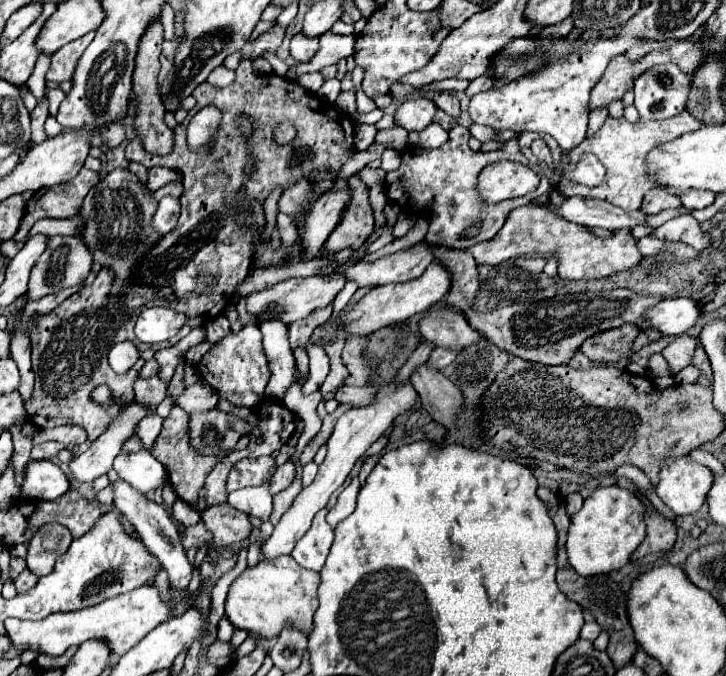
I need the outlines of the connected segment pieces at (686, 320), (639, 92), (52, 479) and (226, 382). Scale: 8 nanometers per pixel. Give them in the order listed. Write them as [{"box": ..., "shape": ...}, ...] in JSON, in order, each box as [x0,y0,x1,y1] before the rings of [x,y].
[{"box":[637,298,701,338],"shape":[[[665,298],[657,306],[649,308],[645,318],[637,324],[639,330],[655,328],[663,338],[679,336],[693,328],[701,314],[701,306],[693,298]]]},{"box":[633,66,689,120],"shape":[[[655,66],[637,78],[633,88],[641,120],[663,120],[685,110],[689,78],[679,66]]]},{"box":[23,460,71,500],"shape":[[[51,460],[29,462],[23,480],[23,492],[33,500],[55,500],[71,488],[65,472]]]},{"box":[197,324,269,408],"shape":[[[247,324],[239,334],[229,334],[227,338],[223,338],[219,344],[211,348],[211,352],[203,356],[203,360],[197,366],[197,372],[209,386],[213,386],[213,390],[221,400],[227,400],[235,406],[249,406],[249,408],[259,404],[265,386],[269,382],[269,364],[263,352],[259,326]]]}]

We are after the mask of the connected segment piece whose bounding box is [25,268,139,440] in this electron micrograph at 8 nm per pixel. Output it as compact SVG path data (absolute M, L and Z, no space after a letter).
M101 268L97 278L93 280L93 284L81 288L77 294L73 294L63 304L59 304L53 312L31 316L33 328L31 328L29 340L31 340L31 360L33 360L33 372L35 372L35 386L33 386L31 400L25 402L27 416L29 418L43 416L43 418L49 418L49 420L63 420L65 424L77 424L87 432L89 440L95 440L107 428L107 424L111 422L111 418L119 410L117 406L111 406L111 408L95 406L91 402L91 390L99 384L109 384L111 392L119 398L119 402L131 402L133 400L133 382L139 374L139 362L125 374L115 374L107 366L107 352L117 342L131 340L139 348L139 342L133 334L135 320L125 320L125 322L119 320L121 318L121 306L117 306L117 302L113 302L113 298L109 298L111 284L113 284L113 270Z

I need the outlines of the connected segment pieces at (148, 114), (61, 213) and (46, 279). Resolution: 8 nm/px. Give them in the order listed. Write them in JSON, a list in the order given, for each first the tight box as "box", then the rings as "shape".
[{"box":[133,20,173,156],"shape":[[[157,20],[151,22],[151,26],[145,30],[141,36],[141,46],[137,48],[137,62],[135,62],[135,72],[133,72],[133,96],[139,100],[137,106],[137,116],[135,116],[135,132],[141,138],[143,148],[149,154],[159,154],[165,156],[173,150],[173,130],[165,126],[165,108],[159,100],[159,88],[157,88],[157,74],[159,74],[159,54],[161,54],[161,44],[163,44],[163,26]]]},{"box":[13,168,97,242],"shape":[[[81,168],[73,180],[35,192],[27,204],[25,216],[13,239],[17,242],[23,241],[31,226],[41,218],[71,218],[73,214],[77,214],[81,210],[85,194],[97,182],[97,172]]]},{"box":[27,236,93,300],"shape":[[[51,236],[47,242],[47,250],[43,250],[43,254],[37,258],[37,262],[31,270],[27,298],[39,300],[41,296],[57,292],[61,288],[77,286],[87,278],[87,274],[91,272],[91,266],[93,266],[93,252],[85,246],[85,242],[81,238],[77,238],[77,236]]]}]

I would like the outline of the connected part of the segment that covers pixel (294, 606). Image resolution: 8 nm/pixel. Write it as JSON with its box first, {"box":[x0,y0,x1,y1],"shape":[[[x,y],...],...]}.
{"box":[225,554,319,638],"shape":[[[289,554],[279,556],[275,560],[261,560],[257,566],[243,570],[229,586],[229,596],[225,600],[225,618],[235,628],[245,628],[259,638],[273,638],[291,624],[295,624],[295,628],[309,634],[313,630],[311,618],[313,618],[313,612],[317,610],[317,588],[319,588],[319,572],[299,566]]]}

